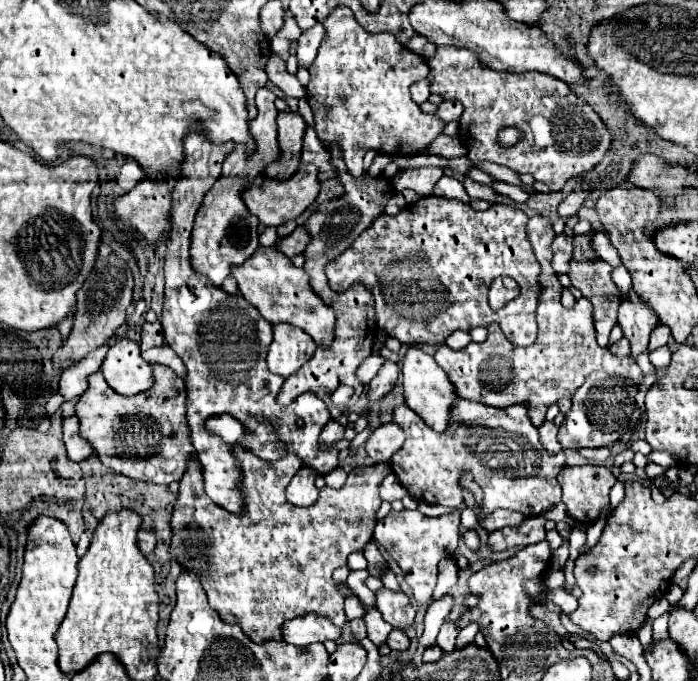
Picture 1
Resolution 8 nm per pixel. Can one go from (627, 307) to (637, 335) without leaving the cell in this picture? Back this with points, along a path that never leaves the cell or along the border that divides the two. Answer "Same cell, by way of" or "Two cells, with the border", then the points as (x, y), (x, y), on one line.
Same cell, by way of (640, 312), (641, 334)

